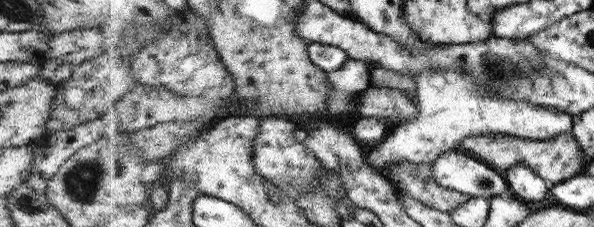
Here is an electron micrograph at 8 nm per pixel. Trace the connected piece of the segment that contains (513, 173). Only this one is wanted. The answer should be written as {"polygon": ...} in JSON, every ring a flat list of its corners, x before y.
{"polygon":[[520,163,504,171,506,179,509,180,513,195,528,203,535,209,537,203,542,203,547,198,550,185,544,181,535,171]]}

